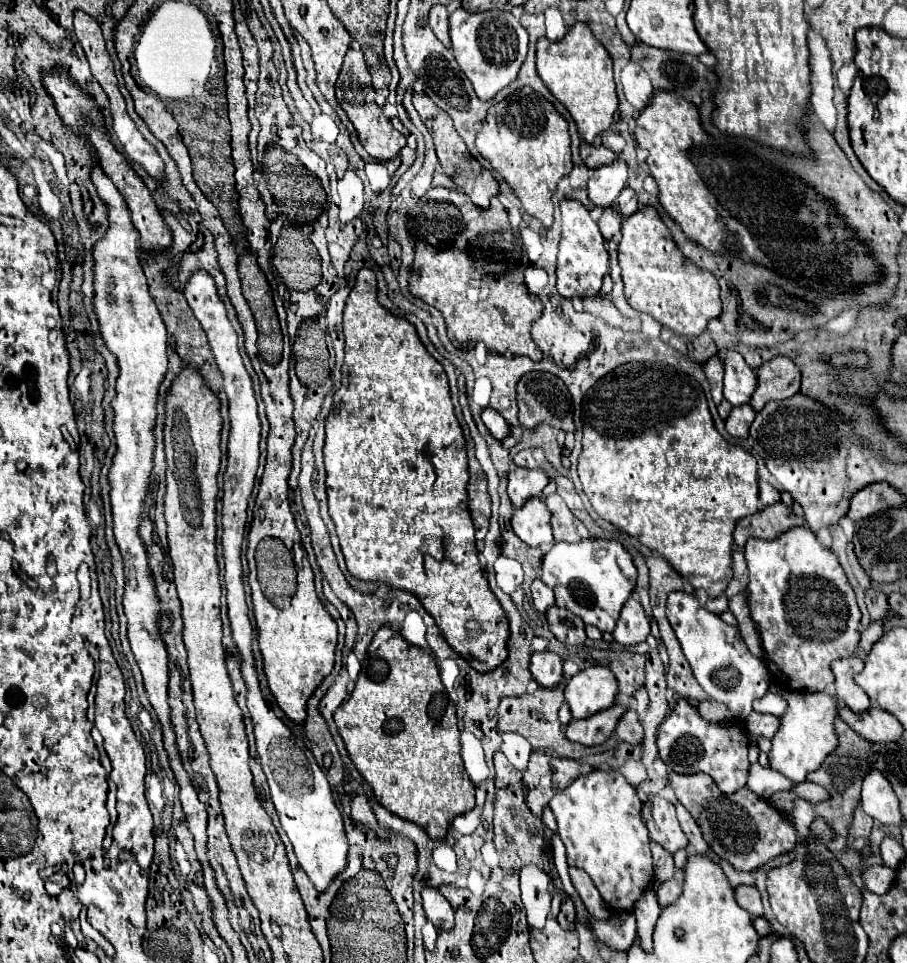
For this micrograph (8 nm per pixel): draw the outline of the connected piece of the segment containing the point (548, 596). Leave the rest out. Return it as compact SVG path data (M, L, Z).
M535 579L533 585L531 585L531 595L533 595L533 605L539 613L545 613L551 605L555 605L555 597L553 597L553 591L541 581L541 579Z

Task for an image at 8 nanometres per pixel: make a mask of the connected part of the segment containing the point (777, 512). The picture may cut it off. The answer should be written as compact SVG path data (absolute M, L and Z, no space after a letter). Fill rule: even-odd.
M775 503L775 505L765 507L763 511L757 511L751 517L743 517L741 521L737 521L735 531L733 531L733 545L743 547L743 543L749 537L775 539L777 535L785 533L787 529L795 525L803 525L803 517L797 517L783 503Z

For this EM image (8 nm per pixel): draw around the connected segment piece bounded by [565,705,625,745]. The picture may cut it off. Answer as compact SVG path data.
M613 705L605 711L599 711L587 719L571 719L565 727L565 737L581 745L601 745L615 731L615 723L623 715L625 707Z

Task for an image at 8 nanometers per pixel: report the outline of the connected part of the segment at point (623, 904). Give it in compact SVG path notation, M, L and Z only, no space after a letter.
M595 769L589 775L577 777L567 789L559 791L549 801L549 807L555 813L559 835L567 847L567 863L583 869L591 877L603 901L613 911L633 911L633 905L641 899L653 881L653 861L649 849L651 839L647 835L647 827L643 827L641 821L641 799L637 797L635 787L629 785L627 779L617 771Z

